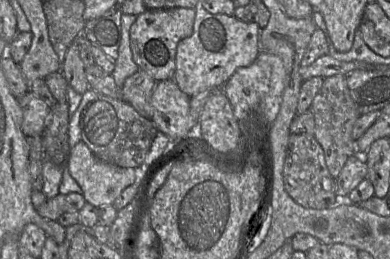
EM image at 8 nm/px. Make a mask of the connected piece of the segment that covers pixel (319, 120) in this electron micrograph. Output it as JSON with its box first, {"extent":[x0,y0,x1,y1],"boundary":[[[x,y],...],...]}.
{"extent":[310,75,361,179],"boundary":[[[347,75],[324,78],[320,91],[313,99],[310,111],[315,119],[314,137],[324,150],[325,161],[330,174],[336,179],[346,161],[357,154],[357,141],[352,137],[352,130],[361,114],[351,96]]]}

